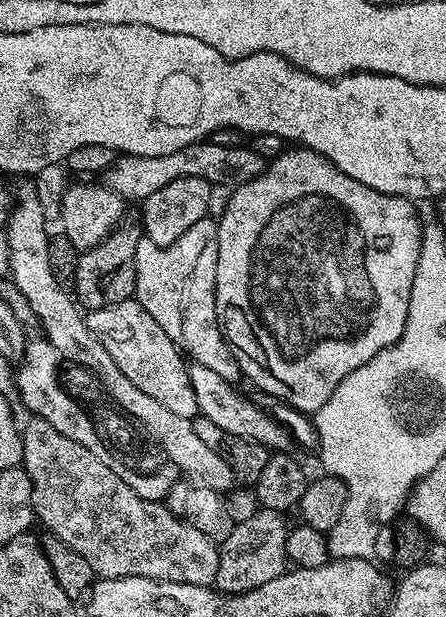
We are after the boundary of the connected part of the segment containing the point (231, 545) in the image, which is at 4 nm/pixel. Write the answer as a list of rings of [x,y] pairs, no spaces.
[[[260,508],[256,513],[242,521],[239,519],[233,525],[230,537],[219,545],[218,574],[214,585],[217,591],[223,592],[224,595],[246,593],[270,582],[287,569],[285,546],[290,526],[285,519],[287,517],[283,513]]]

